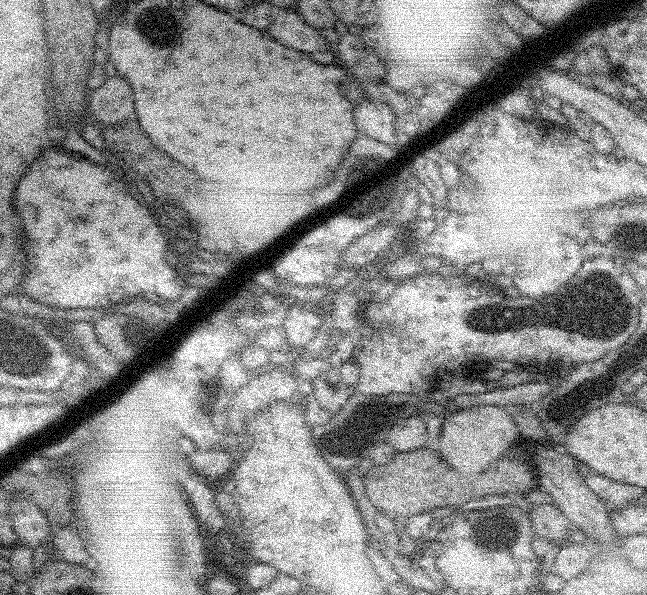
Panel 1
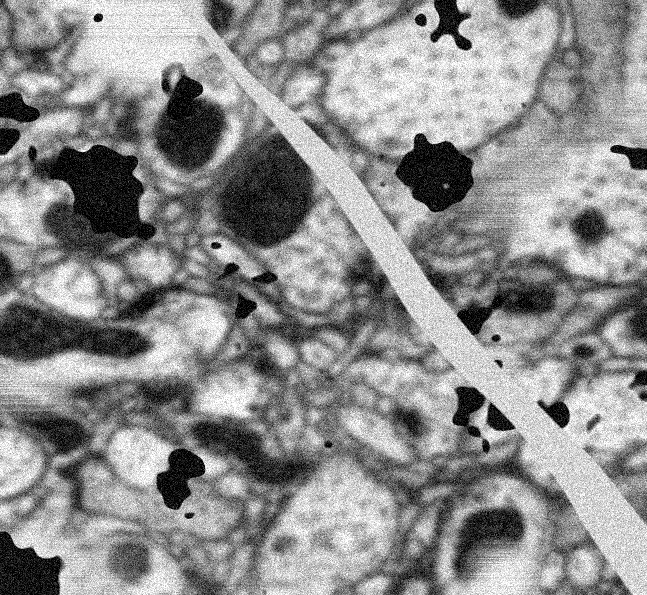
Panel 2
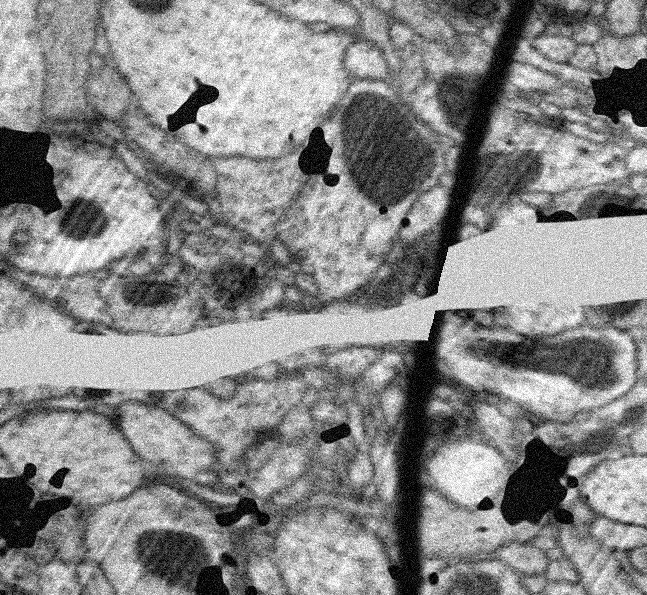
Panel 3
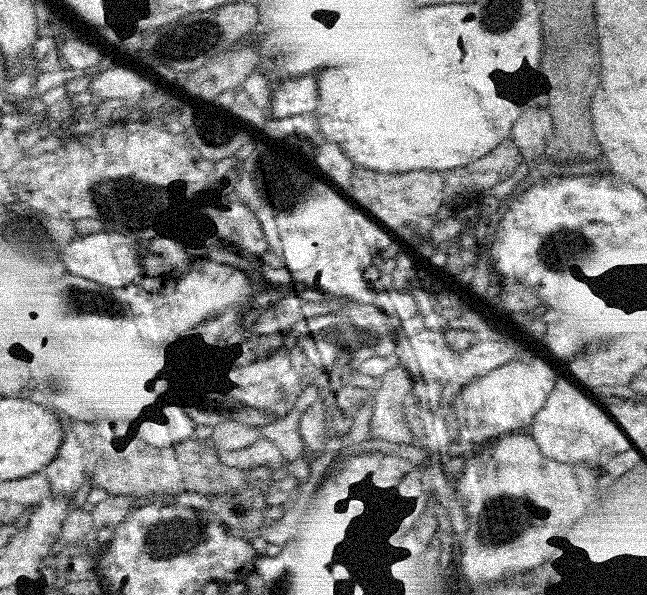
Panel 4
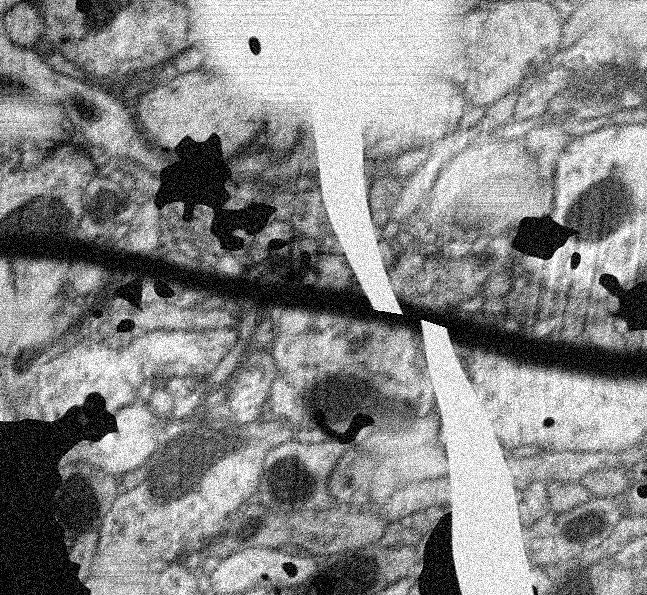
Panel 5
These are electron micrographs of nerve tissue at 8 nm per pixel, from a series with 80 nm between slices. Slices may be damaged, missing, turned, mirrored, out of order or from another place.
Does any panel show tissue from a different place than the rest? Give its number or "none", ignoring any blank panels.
none

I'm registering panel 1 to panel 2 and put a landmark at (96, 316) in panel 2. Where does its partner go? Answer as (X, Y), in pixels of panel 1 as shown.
(523, 290)

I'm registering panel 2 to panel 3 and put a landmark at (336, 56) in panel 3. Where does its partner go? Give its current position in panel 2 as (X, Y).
(342, 68)

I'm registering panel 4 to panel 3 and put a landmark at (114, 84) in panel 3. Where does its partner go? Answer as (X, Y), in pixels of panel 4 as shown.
(527, 115)

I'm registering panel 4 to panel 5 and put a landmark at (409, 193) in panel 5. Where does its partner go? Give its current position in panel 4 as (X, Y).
(476, 334)

